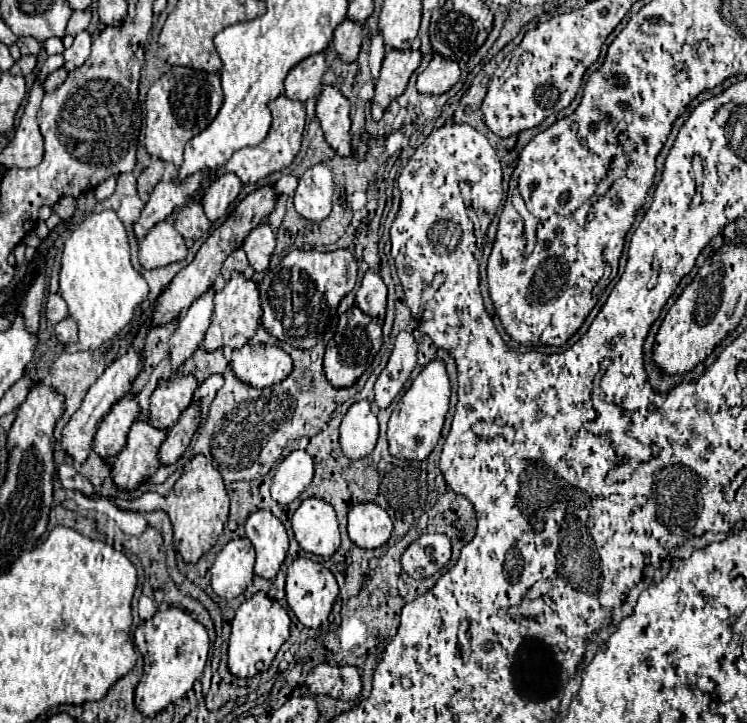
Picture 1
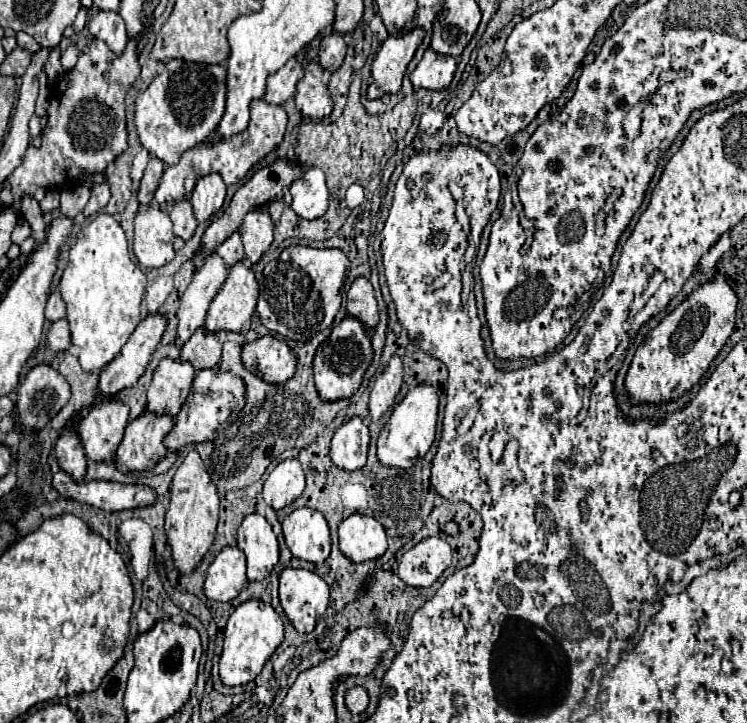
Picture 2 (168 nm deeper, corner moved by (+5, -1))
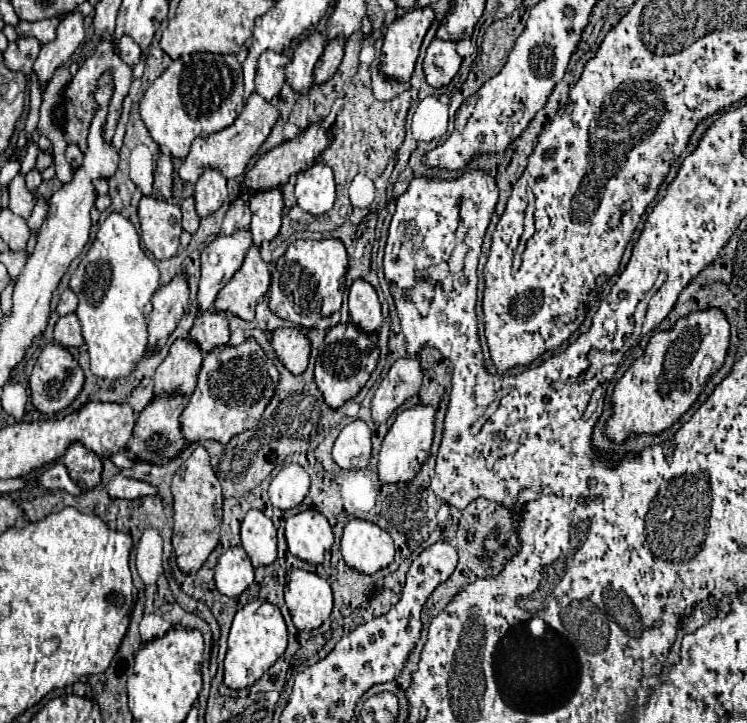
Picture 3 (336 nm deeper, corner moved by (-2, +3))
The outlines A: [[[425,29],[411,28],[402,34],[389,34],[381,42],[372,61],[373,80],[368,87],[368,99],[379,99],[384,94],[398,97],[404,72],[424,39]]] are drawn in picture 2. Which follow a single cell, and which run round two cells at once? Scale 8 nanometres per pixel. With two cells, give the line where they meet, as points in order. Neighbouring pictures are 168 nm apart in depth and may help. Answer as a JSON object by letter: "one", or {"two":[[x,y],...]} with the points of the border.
{"A":"one"}

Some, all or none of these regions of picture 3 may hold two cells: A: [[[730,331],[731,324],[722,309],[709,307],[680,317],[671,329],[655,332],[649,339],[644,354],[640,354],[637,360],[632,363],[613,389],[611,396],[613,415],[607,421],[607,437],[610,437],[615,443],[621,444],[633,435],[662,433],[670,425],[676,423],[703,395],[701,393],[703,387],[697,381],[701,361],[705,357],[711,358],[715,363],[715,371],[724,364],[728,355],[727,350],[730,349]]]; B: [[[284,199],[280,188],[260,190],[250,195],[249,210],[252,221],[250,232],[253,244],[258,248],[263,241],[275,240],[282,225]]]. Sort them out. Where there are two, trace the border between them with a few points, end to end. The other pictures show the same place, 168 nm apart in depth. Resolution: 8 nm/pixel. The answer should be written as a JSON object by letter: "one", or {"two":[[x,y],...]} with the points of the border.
{"A":"one","B":"one"}

